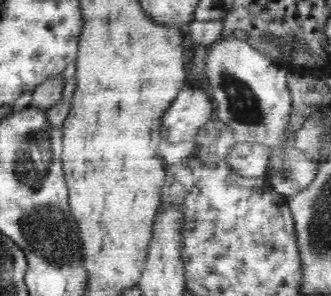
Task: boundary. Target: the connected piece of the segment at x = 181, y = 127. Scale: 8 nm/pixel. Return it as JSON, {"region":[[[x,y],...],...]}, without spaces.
{"region":[[[182,89],[160,121],[160,133],[170,142],[190,141],[212,119],[214,105],[206,89]]]}

